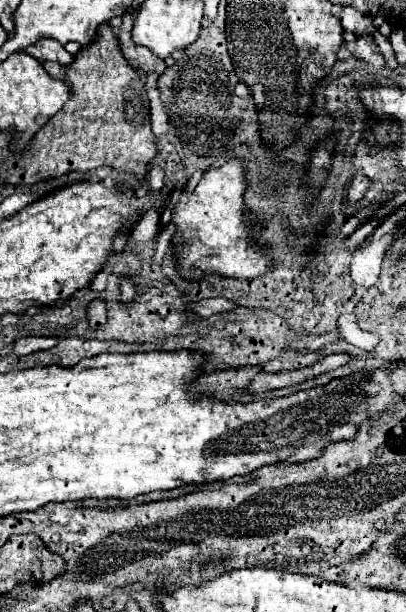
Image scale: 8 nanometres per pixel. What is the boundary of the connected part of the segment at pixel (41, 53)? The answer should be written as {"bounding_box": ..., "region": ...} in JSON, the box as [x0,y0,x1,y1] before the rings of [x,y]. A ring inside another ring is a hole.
{"bounding_box":[26,38,74,66],"region":[[[44,38],[44,40],[28,46],[28,48],[26,48],[26,54],[34,56],[34,58],[40,60],[40,62],[52,60],[52,62],[58,62],[58,64],[62,64],[62,66],[68,66],[68,64],[74,60],[74,56],[68,54],[68,52],[64,50],[64,46],[62,46],[60,42],[56,42],[56,40],[52,40],[52,38]]]}

